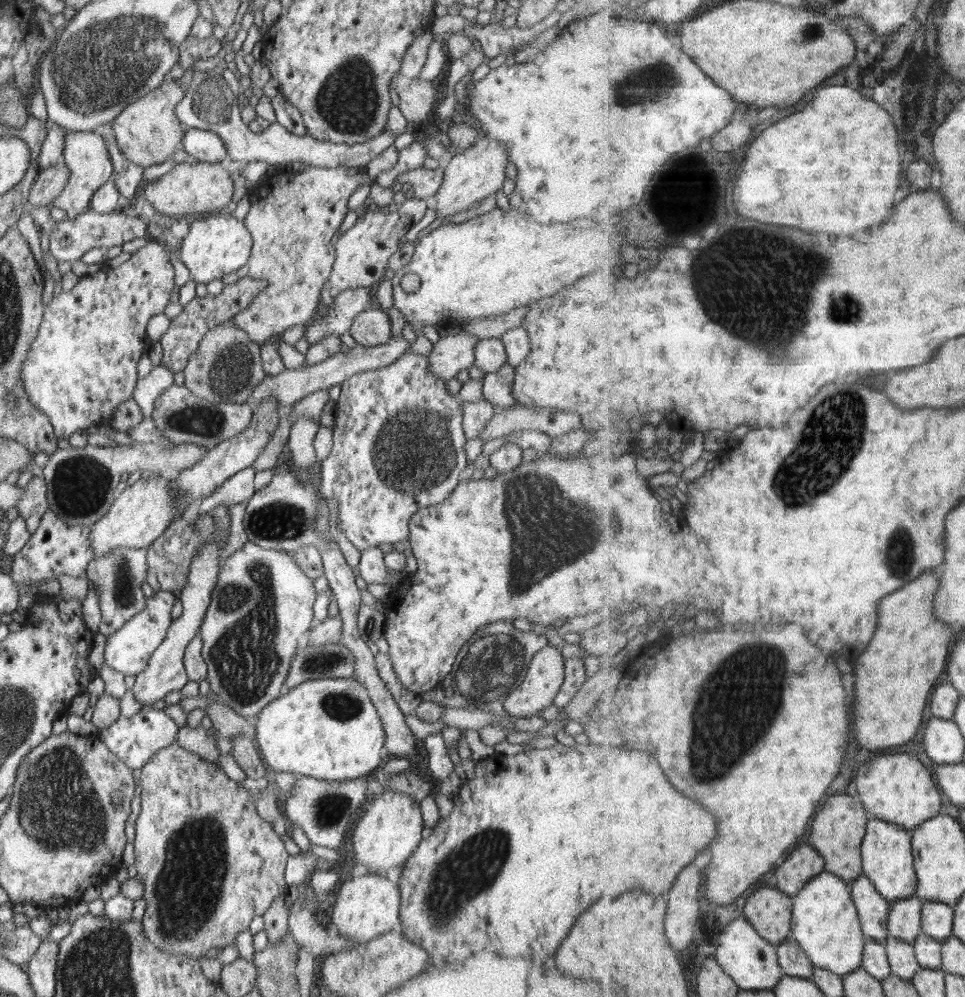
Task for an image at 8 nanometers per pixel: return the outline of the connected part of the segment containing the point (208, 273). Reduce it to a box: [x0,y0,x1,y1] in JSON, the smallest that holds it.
[178,213,252,285]

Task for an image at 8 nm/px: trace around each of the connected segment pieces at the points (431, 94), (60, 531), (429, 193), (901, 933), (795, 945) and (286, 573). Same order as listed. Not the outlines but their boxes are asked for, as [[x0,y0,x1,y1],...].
[[399,79,436,122],[12,510,95,586],[396,167,443,199],[890,895,925,944],[779,936,818,979],[199,541,317,720]]

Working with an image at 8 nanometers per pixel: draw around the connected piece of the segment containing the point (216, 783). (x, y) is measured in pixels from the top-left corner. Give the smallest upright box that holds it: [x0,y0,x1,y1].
[132,738,289,957]

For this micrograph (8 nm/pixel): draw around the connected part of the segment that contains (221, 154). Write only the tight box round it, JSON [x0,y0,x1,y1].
[182,128,228,162]

